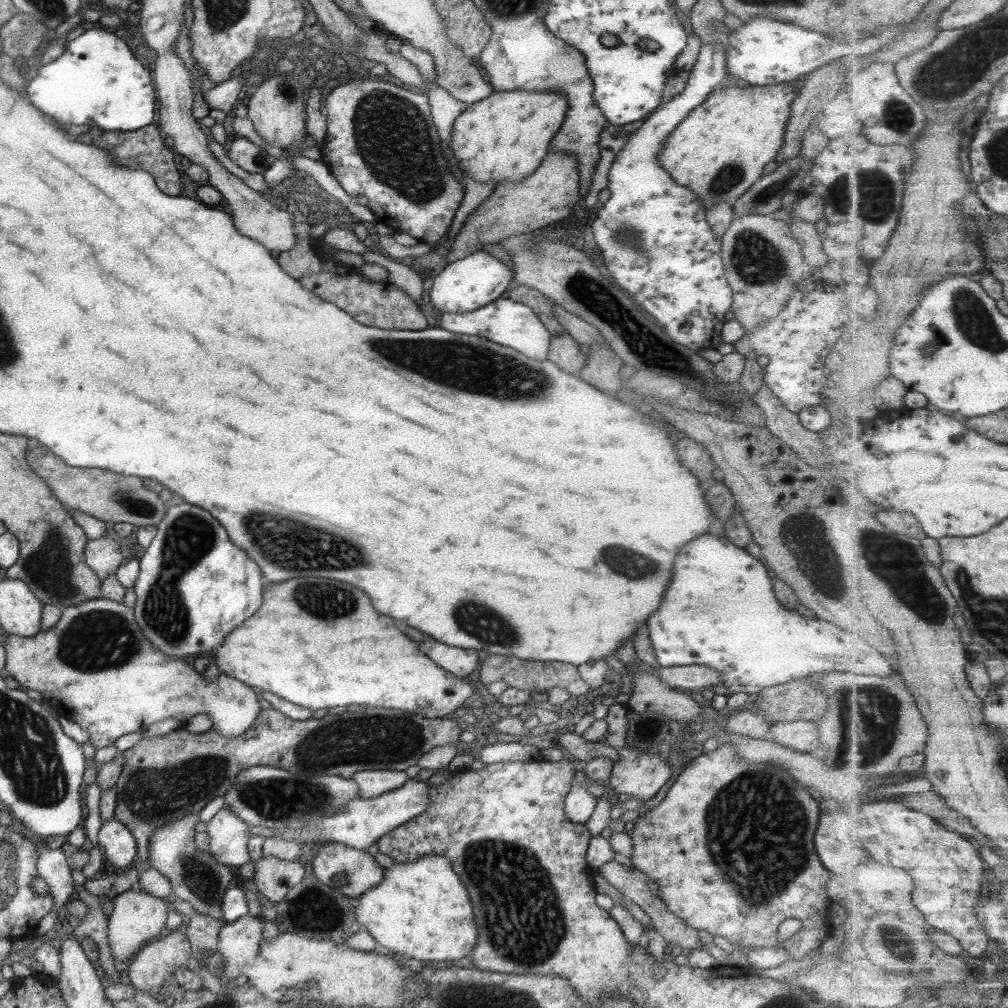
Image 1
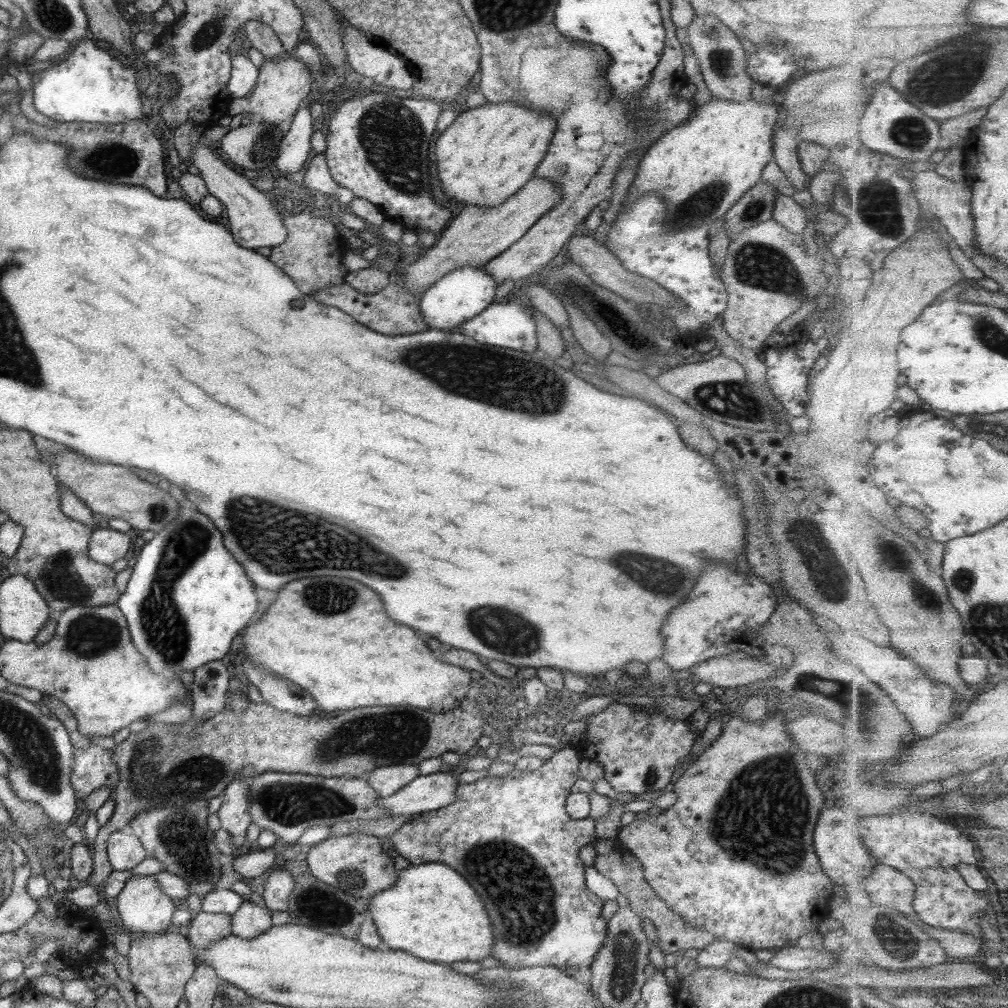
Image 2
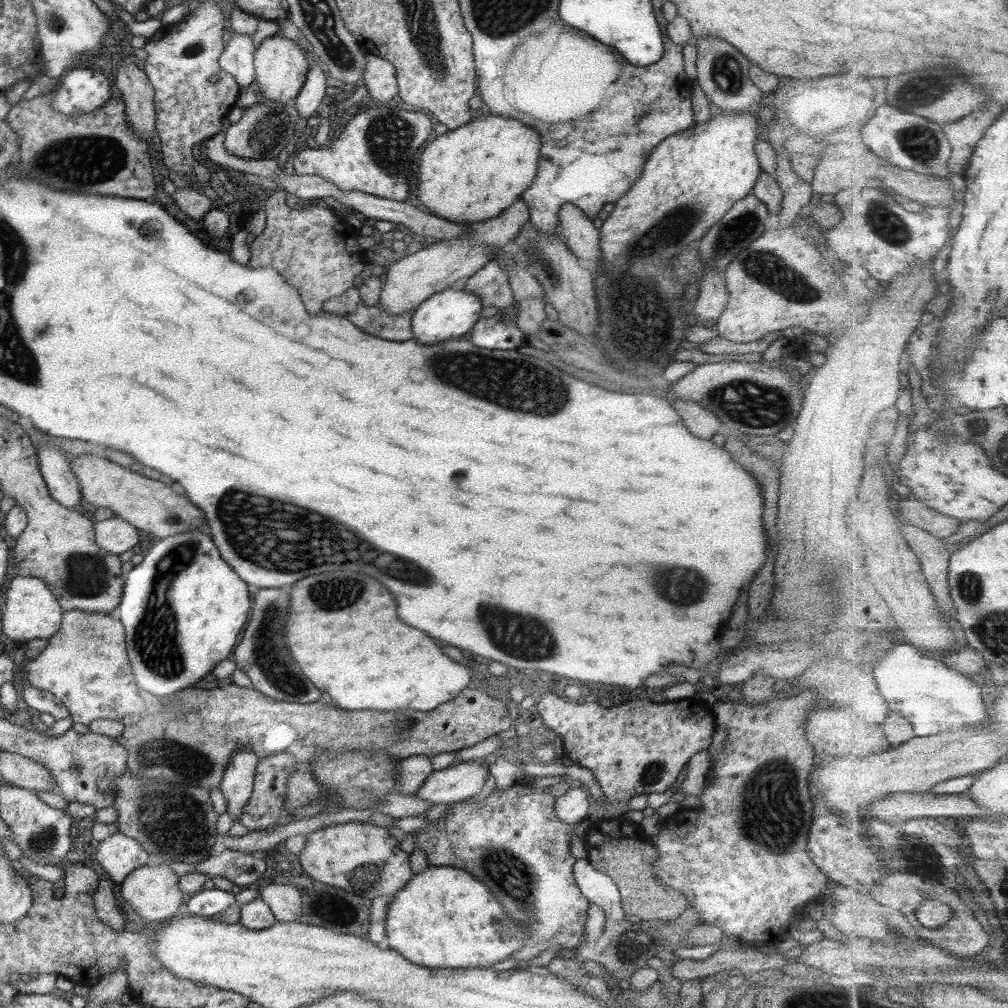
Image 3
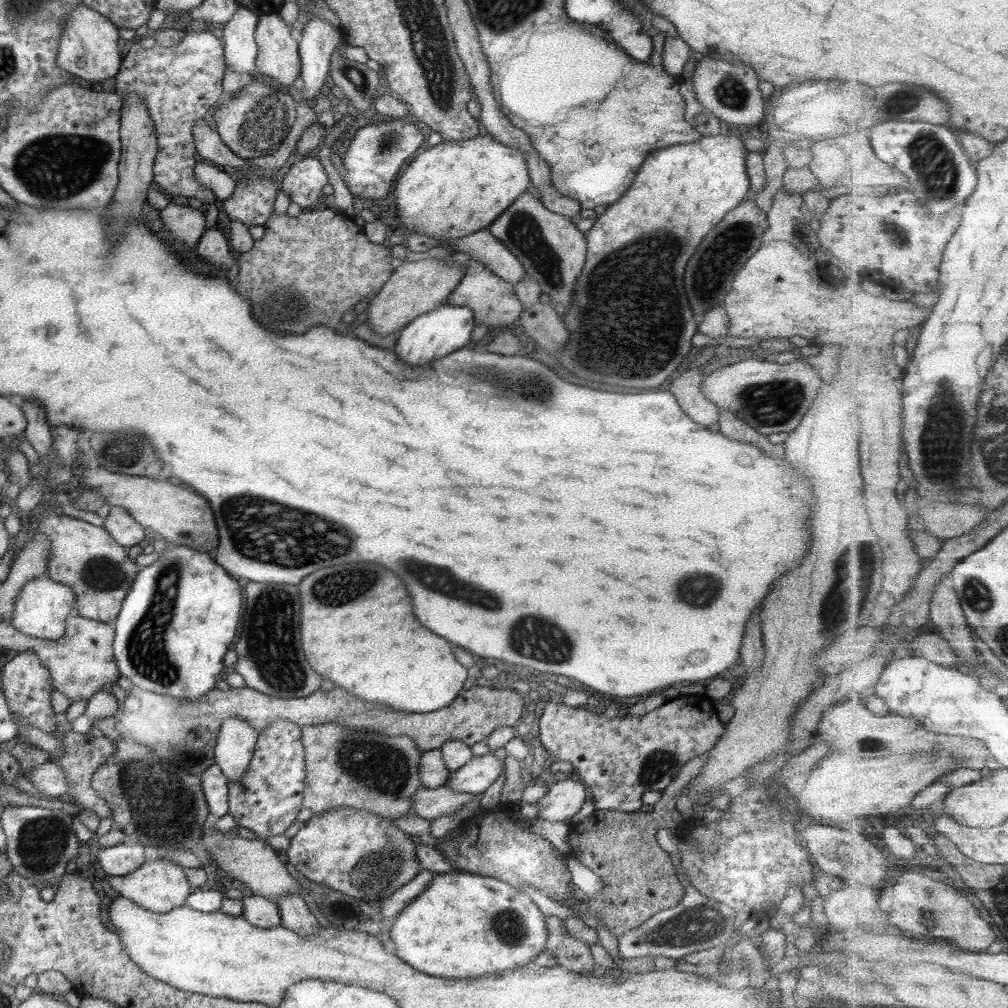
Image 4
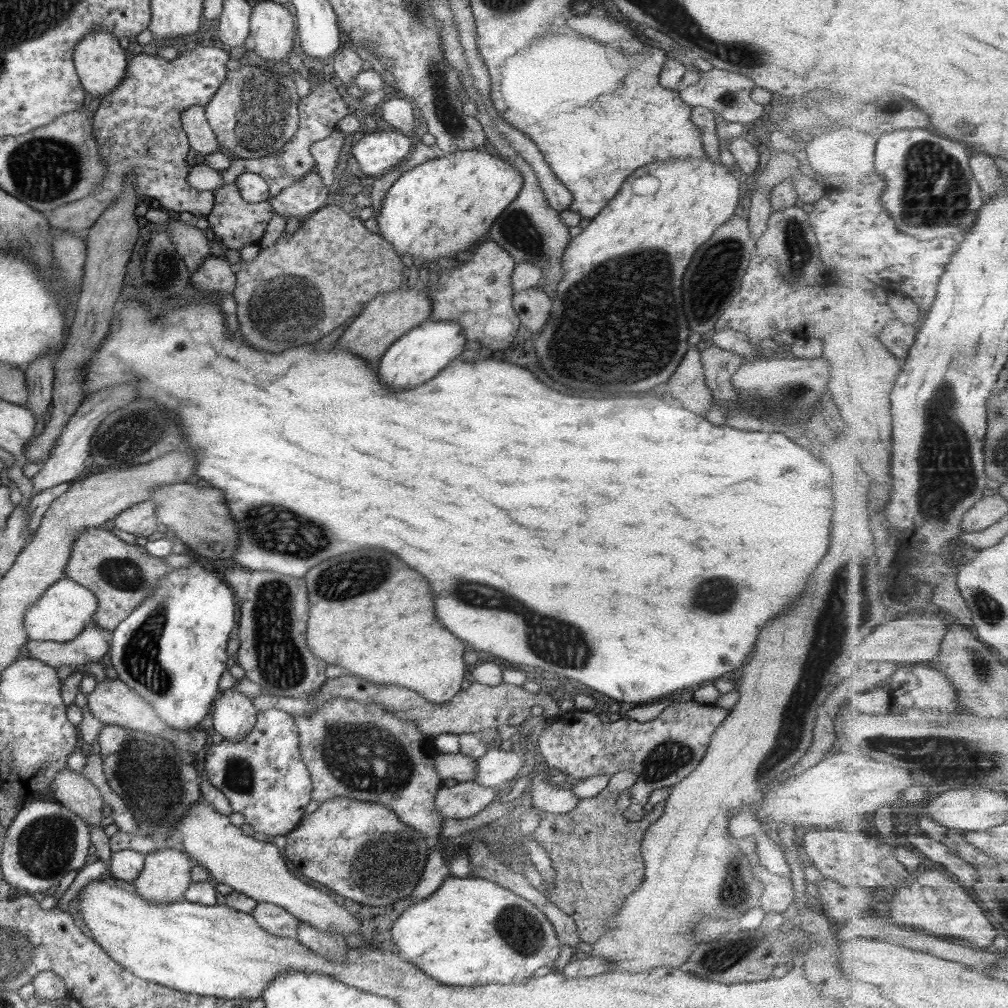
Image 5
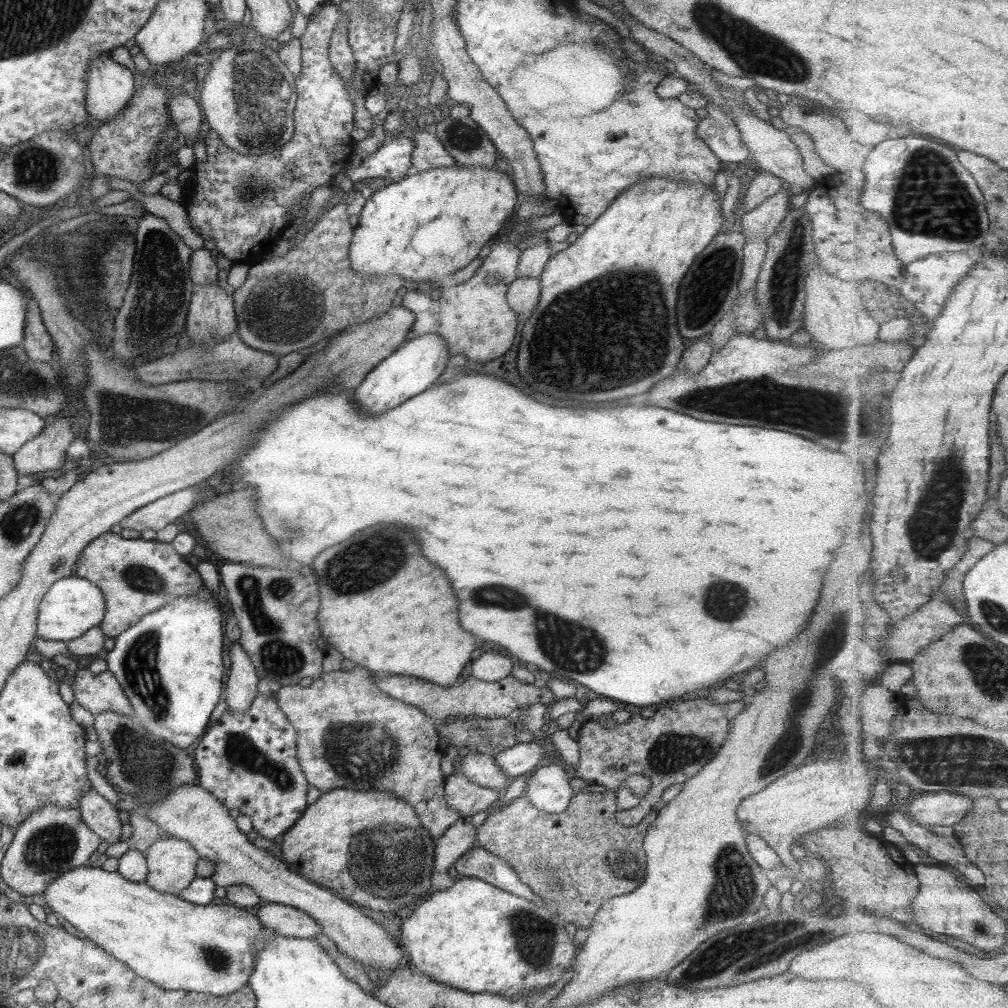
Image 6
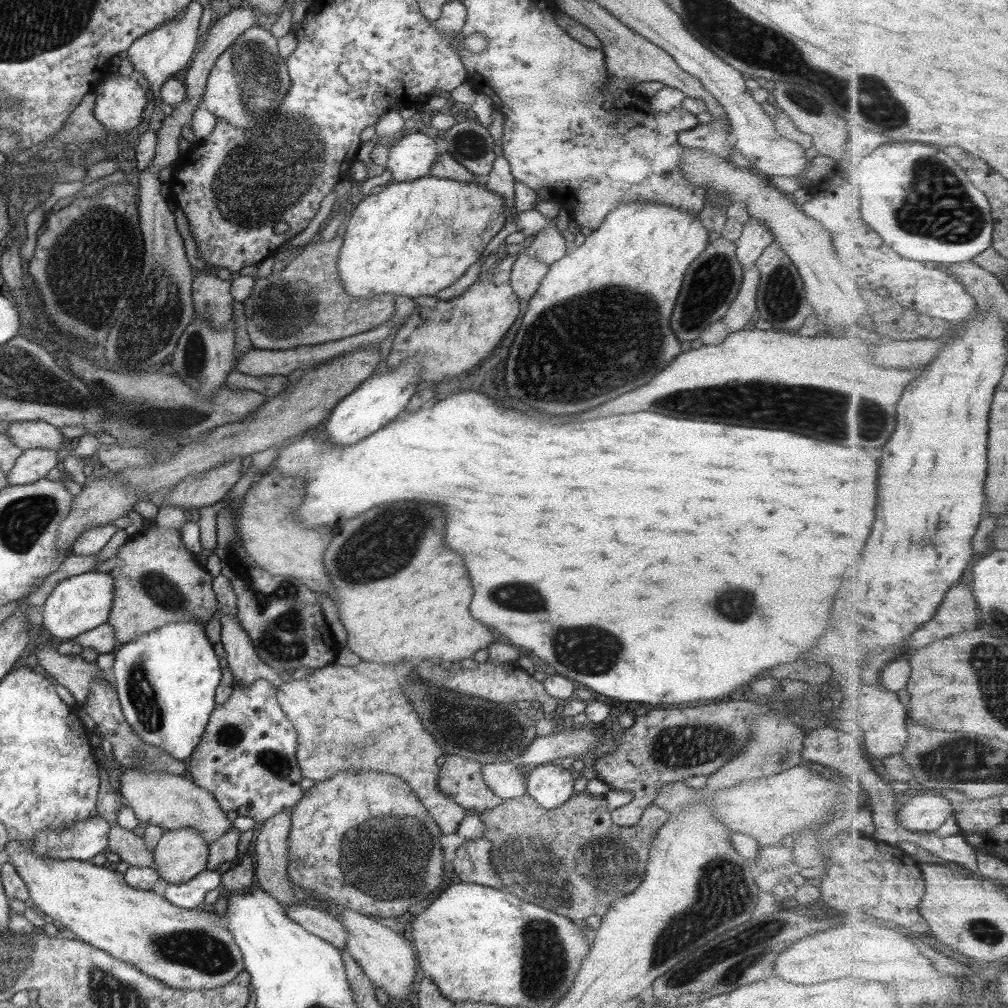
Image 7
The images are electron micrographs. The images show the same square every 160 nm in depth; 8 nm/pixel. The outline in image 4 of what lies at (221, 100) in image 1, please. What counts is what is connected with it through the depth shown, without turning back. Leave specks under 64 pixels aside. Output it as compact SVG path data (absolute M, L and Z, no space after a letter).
M239 5L225 22L221 40L226 68L248 74L255 68L257 45L254 30L257 17L254 12Z

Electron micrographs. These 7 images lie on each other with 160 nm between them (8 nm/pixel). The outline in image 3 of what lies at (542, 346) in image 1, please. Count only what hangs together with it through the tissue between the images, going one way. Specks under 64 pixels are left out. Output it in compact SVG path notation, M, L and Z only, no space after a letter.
M500 314L479 319L465 338L473 346L487 350L516 350L525 343L525 336L517 326L505 326Z

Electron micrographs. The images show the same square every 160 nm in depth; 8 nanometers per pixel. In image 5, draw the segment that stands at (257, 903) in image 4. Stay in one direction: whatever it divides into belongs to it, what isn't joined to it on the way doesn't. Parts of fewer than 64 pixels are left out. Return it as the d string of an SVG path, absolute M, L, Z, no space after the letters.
M267 902L256 903L250 915L265 932L278 937L295 938L300 923L284 908Z

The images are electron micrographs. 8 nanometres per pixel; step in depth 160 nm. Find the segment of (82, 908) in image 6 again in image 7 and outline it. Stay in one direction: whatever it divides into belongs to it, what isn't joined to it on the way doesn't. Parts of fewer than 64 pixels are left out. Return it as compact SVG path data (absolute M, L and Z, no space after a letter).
M8 840L3 850L3 858L10 862L17 873L17 876L21 878L23 884L26 886L28 897L31 902L43 912L50 916L52 920L59 920L59 922L68 928L81 942L85 942L98 948L100 951L109 954L116 960L131 964L136 969L139 969L144 975L150 976L152 979L158 980L163 984L166 984L169 988L174 989L189 989L189 990L207 990L218 986L223 986L226 982L237 976L238 972L243 968L243 958L239 947L234 943L233 937L226 929L226 922L219 922L219 917L213 914L213 912L199 911L197 909L185 909L173 906L169 901L165 900L162 896L157 895L152 890L143 890L137 888L131 888L129 884L125 882L124 876L121 873L113 870L108 865L94 865L88 861L76 861L76 860L55 860L43 855L36 855L30 851L28 844L25 841Z

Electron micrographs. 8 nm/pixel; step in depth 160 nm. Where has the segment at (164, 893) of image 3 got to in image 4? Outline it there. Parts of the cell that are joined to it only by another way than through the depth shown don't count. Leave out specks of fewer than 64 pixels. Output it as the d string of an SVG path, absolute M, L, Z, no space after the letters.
M165 859L144 862L127 876L106 875L105 880L118 895L128 898L140 908L156 913L166 913L183 906L191 891L184 869Z

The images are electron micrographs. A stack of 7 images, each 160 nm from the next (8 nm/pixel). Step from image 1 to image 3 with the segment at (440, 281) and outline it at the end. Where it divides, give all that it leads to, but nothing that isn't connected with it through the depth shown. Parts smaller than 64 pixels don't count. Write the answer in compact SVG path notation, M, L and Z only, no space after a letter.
M459 285L434 292L412 312L411 333L419 344L437 344L452 339L465 339L480 318L483 306L476 294L465 292Z

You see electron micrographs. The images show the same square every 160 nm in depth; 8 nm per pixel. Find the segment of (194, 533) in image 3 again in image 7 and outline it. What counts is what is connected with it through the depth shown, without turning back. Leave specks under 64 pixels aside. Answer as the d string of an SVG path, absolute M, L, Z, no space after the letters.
M196 620L166 624L159 629L144 632L113 651L114 686L125 723L141 741L161 748L177 761L189 760L199 745L209 716L216 706L214 694L222 676L219 660L203 628Z

